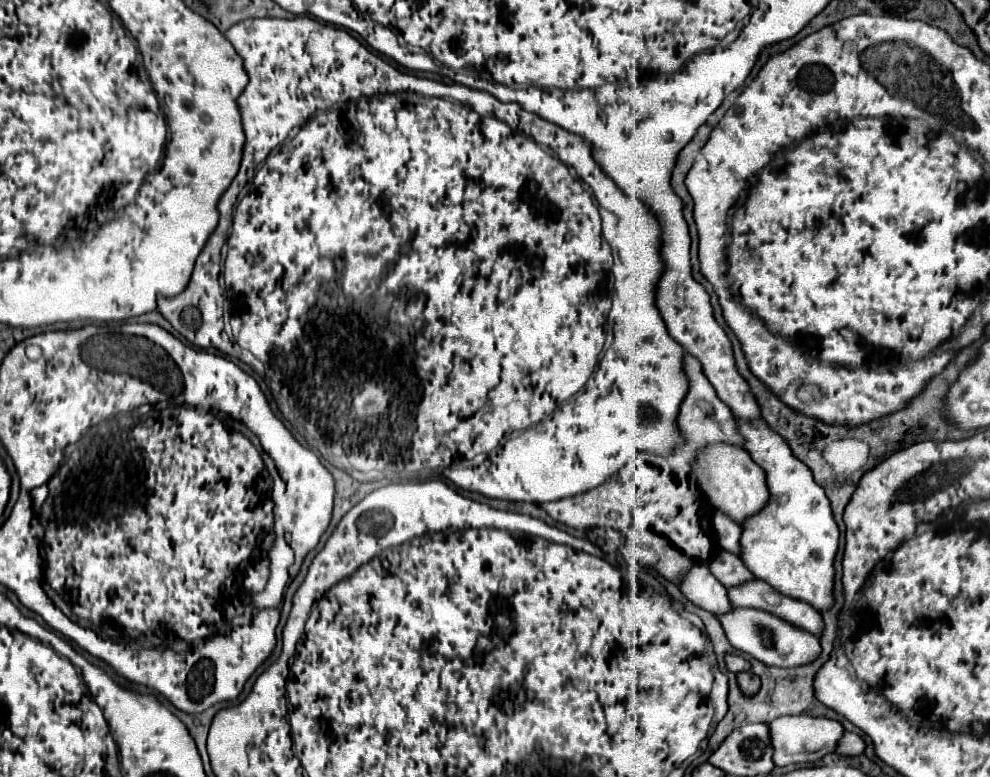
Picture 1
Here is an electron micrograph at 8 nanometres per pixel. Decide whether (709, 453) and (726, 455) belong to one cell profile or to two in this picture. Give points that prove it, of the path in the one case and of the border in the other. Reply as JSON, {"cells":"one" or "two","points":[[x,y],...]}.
{"cells":"one","points":[[717,452]]}

